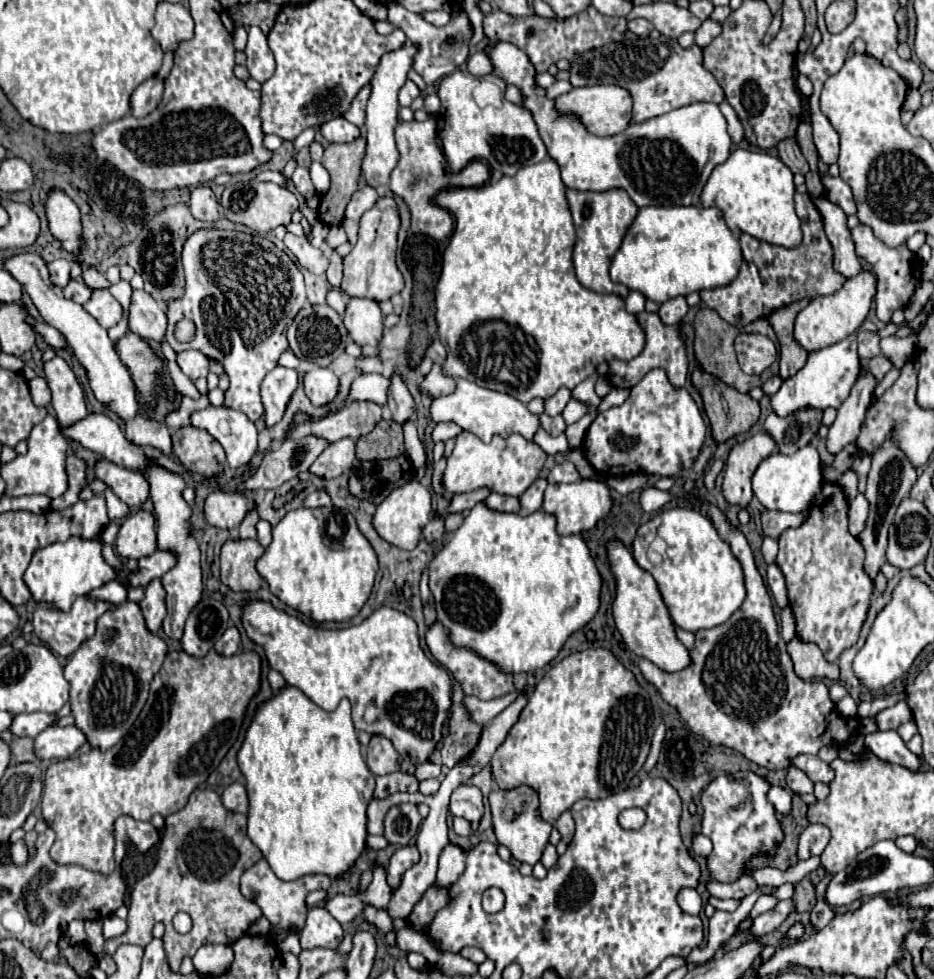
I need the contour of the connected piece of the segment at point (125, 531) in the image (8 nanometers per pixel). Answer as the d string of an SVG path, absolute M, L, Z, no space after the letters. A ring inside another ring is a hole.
M146 509L130 513L118 533L116 551L124 559L150 557L156 551L156 521L154 515Z

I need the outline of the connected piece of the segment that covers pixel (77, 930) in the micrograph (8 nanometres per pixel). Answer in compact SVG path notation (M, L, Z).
M73 920L70 922L70 930L66 931L66 936L71 945L82 945L86 943L86 931L83 920Z

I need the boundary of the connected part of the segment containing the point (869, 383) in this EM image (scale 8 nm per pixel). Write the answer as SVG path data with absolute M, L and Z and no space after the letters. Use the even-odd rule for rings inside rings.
M862 375L854 383L848 399L838 409L838 417L834 425L828 431L826 447L832 455L838 455L846 445L856 441L864 415L870 407L870 397L872 397L874 387L876 387L876 381L872 379L872 375Z

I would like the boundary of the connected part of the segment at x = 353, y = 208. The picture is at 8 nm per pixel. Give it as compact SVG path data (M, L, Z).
M360 185L360 189L356 191L356 195L352 195L348 207L346 207L346 215L342 221L342 227L348 233L348 241L350 245L356 243L356 235L358 235L358 223L364 211L368 211L374 203L378 201L378 193L374 187L368 185Z

